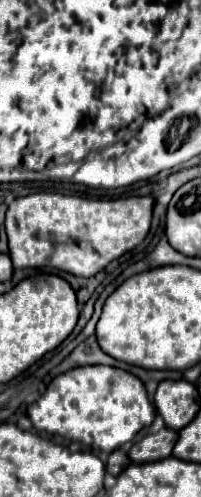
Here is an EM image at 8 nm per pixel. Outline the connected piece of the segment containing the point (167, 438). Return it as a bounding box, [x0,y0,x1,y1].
[128,428,178,464]

